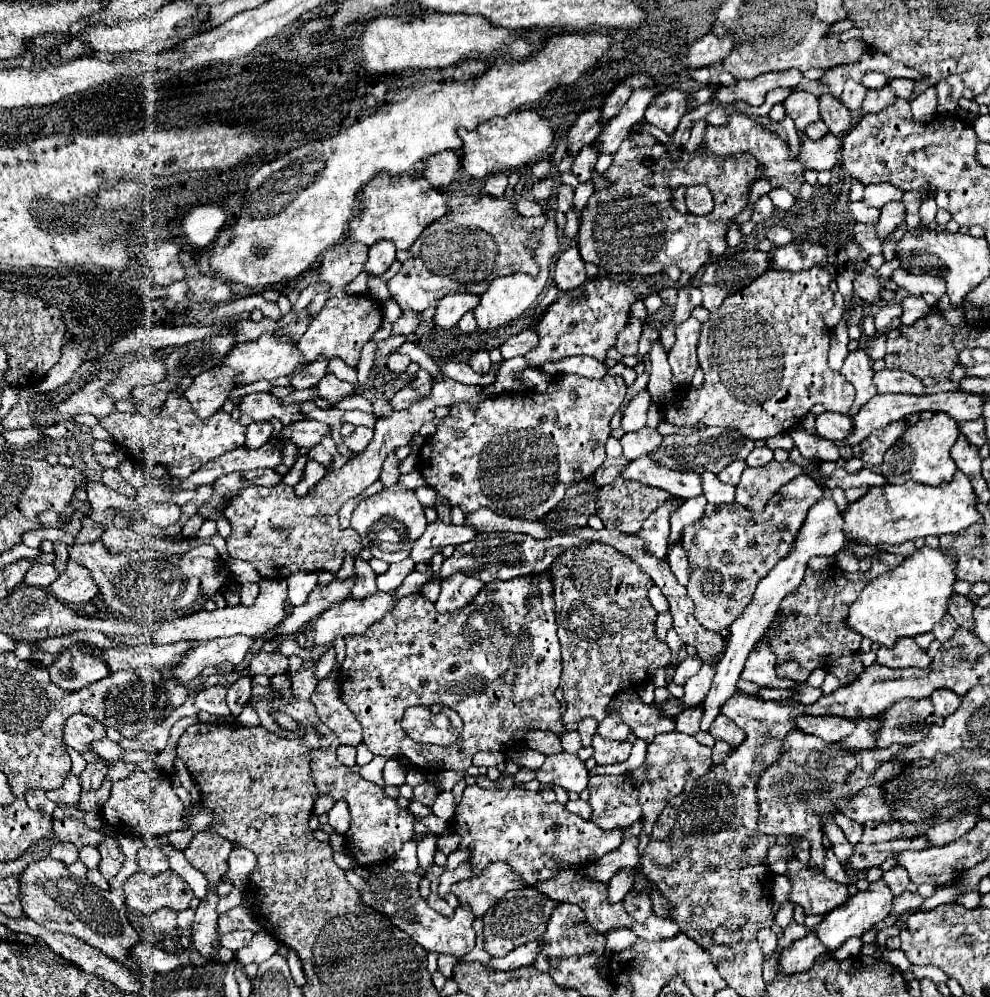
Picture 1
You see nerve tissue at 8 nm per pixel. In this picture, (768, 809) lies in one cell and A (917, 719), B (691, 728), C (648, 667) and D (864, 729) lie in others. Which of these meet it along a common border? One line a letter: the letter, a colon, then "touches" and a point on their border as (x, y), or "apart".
A: touches (891, 744)
B: apart
C: apart
D: touches (856, 748)

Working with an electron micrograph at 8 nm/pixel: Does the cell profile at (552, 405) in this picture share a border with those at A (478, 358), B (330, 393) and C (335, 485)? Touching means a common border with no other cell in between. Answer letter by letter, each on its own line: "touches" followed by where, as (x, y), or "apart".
A: apart
B: apart
C: touches (468, 403)

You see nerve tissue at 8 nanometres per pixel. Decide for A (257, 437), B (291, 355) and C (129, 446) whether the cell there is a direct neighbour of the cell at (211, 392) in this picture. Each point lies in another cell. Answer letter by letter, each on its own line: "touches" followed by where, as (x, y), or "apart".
A: apart
B: touches (232, 371)
C: touches (195, 411)

